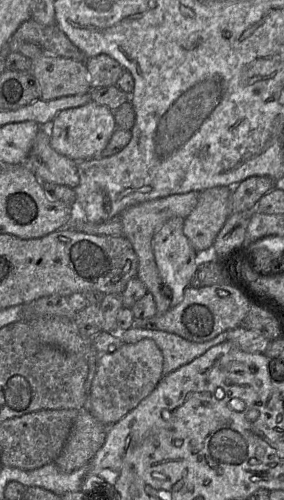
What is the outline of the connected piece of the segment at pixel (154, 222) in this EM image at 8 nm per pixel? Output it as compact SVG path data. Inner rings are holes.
M191 191L183 194L173 194L167 197L145 201L134 206L128 207L120 215L123 226L123 236L132 244L138 259L137 277L145 285L147 291L154 297L156 304L156 315L162 315L171 306L170 289L163 285L159 271L156 266L153 253L152 241L158 228L171 218L186 218L196 207L199 192Z

